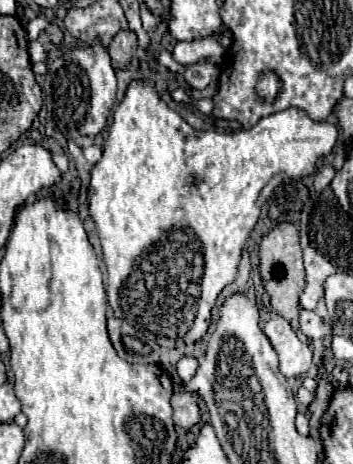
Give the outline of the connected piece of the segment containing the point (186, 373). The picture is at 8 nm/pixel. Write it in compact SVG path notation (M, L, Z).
M183 357L177 363L177 373L179 373L181 381L189 381L195 375L195 369L197 369L197 361L191 359L191 357Z

